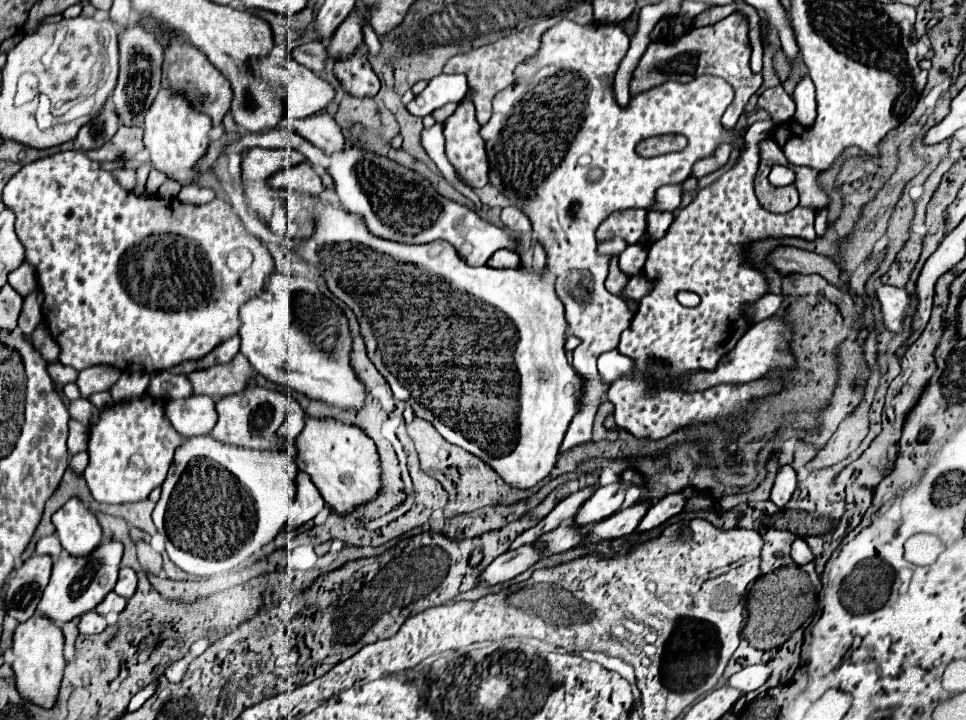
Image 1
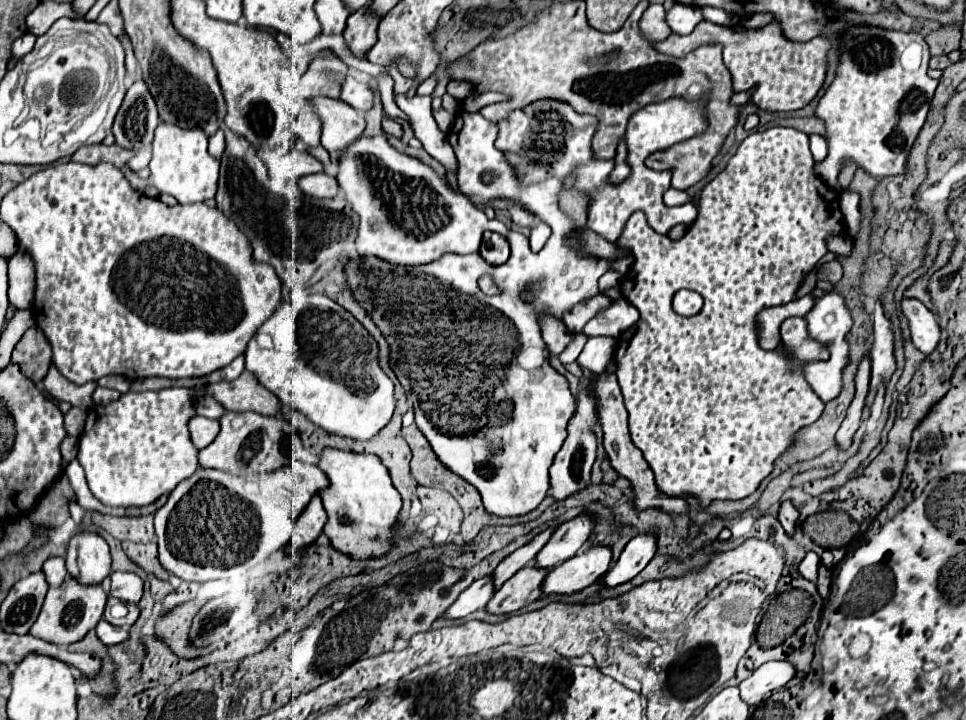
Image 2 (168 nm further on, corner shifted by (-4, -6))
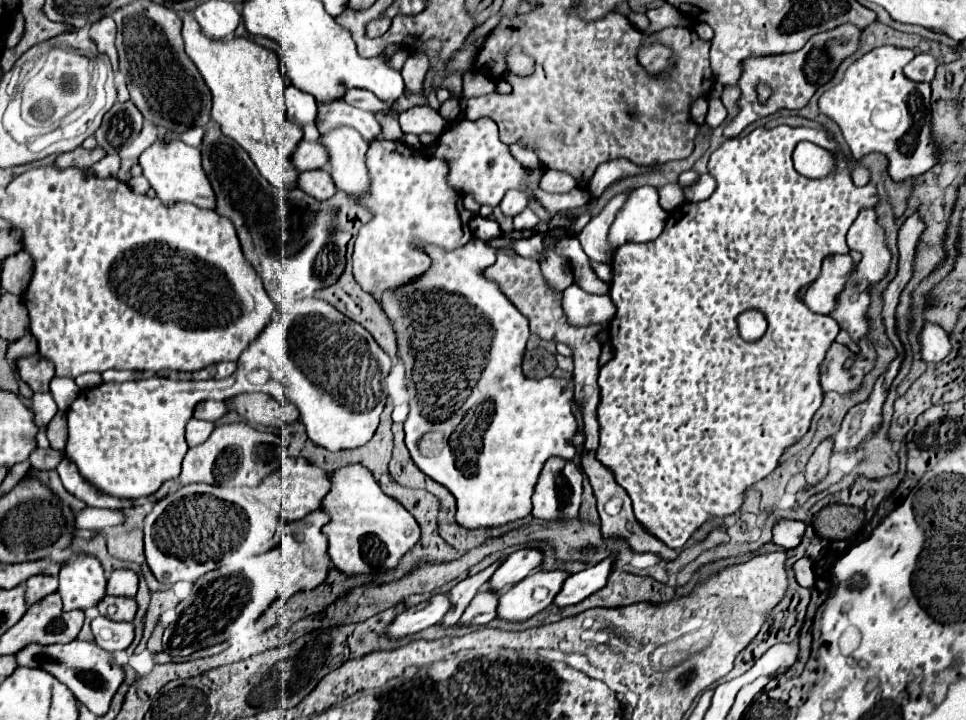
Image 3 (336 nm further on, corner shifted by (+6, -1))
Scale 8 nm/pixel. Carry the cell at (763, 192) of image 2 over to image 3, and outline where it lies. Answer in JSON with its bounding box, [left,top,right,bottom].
[596,125,878,549]

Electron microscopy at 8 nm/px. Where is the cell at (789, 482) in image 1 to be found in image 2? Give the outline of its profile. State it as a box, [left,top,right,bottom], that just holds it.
[778,500,798,534]

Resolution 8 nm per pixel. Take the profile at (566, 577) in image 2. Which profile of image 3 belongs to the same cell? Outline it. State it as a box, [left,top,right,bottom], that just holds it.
[496,571,568,623]

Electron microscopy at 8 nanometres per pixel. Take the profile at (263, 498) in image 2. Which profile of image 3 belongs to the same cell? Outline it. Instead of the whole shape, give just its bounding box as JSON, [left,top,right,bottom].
[144,457,330,583]

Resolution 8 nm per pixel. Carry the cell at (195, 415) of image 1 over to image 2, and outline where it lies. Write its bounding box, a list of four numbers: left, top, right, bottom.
[188,416,220,450]

